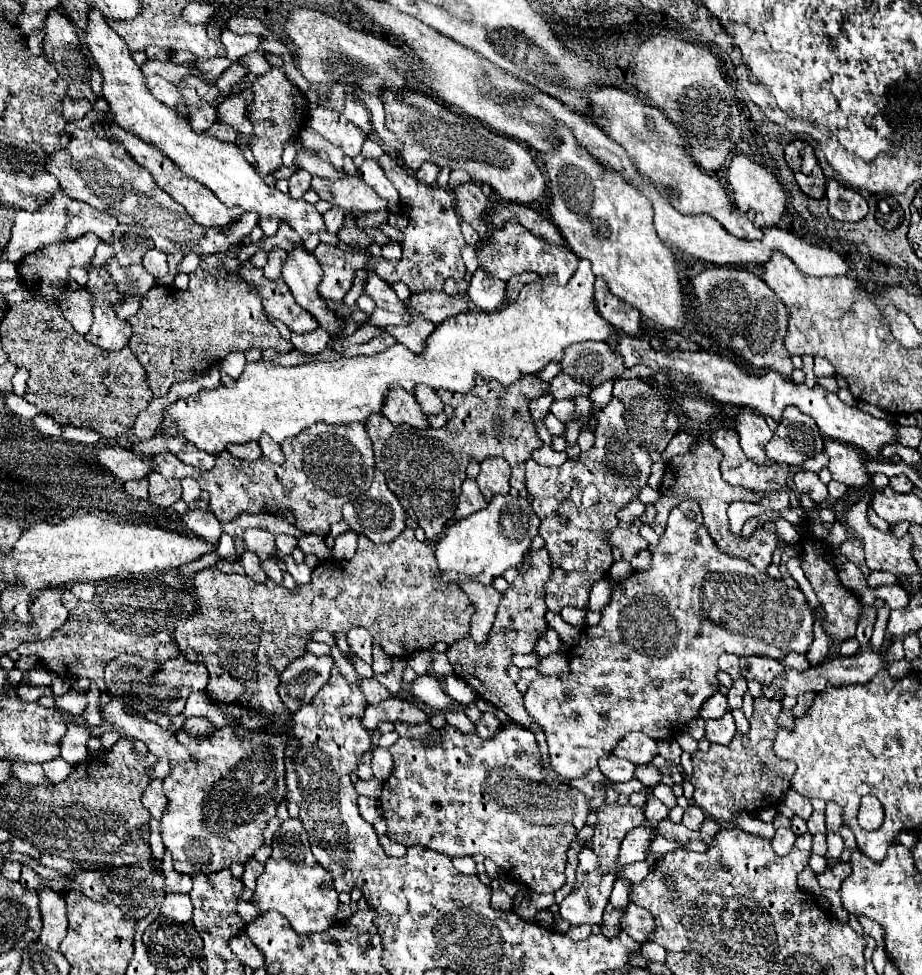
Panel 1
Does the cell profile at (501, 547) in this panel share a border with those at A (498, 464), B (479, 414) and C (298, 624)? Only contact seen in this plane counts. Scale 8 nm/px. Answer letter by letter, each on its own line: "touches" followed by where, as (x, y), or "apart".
A: touches (498, 493)
B: touches (445, 530)
C: touches (440, 569)

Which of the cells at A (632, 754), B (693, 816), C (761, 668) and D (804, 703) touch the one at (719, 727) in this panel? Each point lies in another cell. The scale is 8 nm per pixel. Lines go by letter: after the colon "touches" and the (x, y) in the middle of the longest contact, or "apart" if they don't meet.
A: apart
B: apart
C: apart
D: apart

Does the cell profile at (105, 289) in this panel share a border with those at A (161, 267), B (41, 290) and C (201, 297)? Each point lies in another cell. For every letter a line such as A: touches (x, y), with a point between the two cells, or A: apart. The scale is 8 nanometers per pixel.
A: apart
B: touches (91, 313)
C: touches (131, 332)

